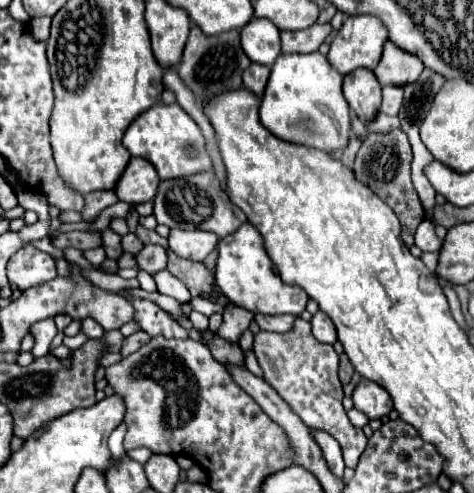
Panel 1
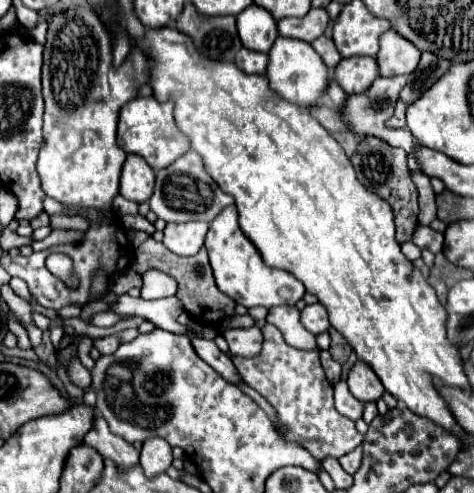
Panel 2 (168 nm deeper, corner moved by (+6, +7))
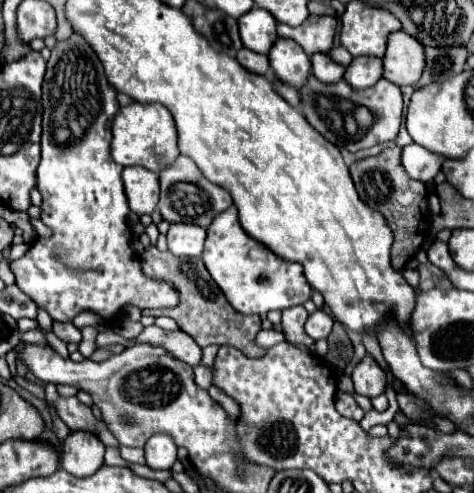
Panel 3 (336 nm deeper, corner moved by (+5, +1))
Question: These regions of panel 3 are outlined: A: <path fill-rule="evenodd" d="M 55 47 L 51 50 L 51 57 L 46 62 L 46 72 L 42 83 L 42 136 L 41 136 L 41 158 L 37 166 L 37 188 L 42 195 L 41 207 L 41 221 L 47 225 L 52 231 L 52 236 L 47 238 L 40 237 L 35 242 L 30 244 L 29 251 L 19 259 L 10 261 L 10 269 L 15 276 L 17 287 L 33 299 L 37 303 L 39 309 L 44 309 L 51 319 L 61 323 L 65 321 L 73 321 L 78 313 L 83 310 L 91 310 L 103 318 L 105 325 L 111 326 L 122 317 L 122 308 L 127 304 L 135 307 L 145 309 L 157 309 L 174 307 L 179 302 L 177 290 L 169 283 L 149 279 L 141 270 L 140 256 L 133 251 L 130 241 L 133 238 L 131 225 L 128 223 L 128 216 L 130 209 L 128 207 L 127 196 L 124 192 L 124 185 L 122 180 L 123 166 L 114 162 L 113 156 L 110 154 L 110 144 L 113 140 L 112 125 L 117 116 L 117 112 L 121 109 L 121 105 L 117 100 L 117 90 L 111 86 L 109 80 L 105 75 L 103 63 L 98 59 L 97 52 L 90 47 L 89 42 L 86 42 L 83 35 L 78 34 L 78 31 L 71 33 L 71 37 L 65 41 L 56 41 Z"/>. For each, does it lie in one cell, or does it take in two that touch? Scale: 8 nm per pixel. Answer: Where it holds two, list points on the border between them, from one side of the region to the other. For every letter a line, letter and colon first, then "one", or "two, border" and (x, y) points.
A: one

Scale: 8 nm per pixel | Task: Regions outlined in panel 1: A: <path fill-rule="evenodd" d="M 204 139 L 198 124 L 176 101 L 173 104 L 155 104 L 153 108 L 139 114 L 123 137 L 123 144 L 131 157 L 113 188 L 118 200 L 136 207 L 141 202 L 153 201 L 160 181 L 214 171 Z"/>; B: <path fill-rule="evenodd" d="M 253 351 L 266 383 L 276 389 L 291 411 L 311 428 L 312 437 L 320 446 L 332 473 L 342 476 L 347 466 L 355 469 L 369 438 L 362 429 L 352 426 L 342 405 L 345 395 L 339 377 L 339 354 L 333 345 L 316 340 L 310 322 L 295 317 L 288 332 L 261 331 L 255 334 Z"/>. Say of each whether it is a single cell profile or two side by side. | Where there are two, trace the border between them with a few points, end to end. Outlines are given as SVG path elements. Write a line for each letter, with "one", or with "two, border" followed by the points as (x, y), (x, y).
A: two, border (131, 157), (141, 156), (145, 158), (153, 166), (161, 180)
B: two, border (311, 429), (313, 427), (325, 429), (336, 440), (346, 466)

